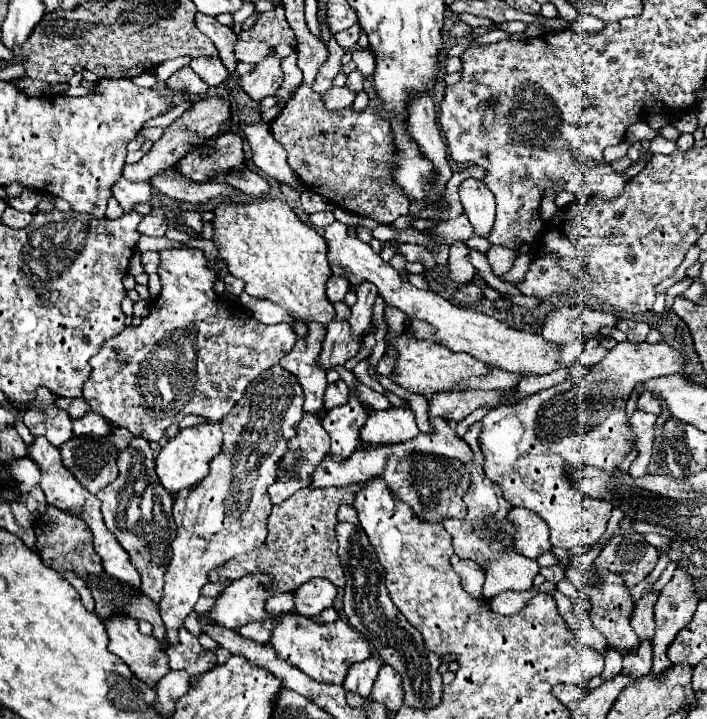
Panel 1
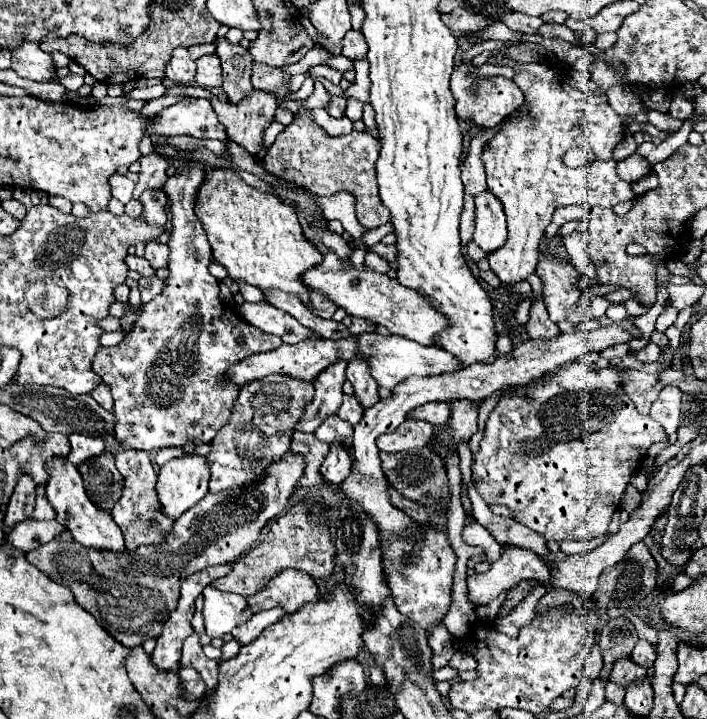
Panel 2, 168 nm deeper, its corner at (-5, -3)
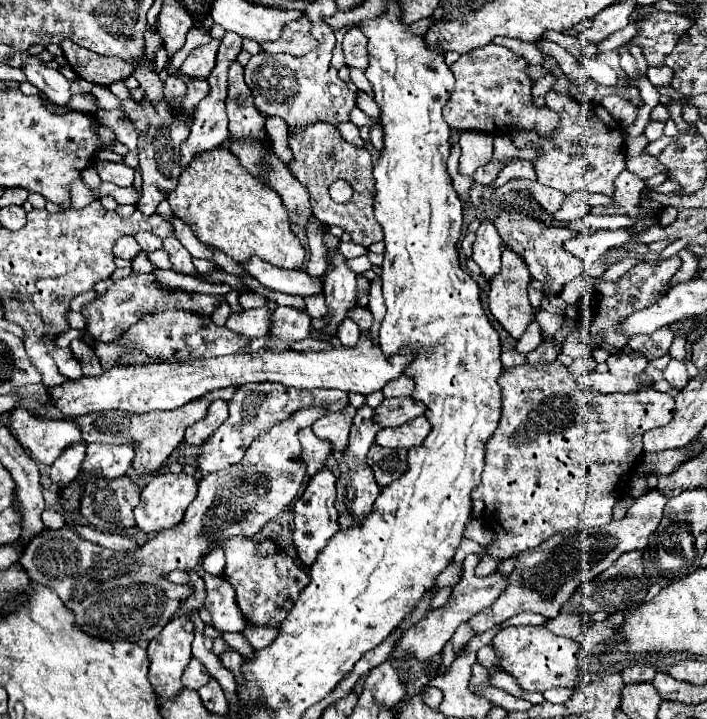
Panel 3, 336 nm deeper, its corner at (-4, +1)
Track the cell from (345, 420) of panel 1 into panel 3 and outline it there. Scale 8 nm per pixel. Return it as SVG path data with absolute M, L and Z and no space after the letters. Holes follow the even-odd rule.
M322 471L312 477L304 495L294 503L294 533L292 533L294 541L292 541L292 545L296 549L296 557L302 563L302 567L310 567L314 563L318 551L340 529L334 499L336 499L336 477L330 471Z

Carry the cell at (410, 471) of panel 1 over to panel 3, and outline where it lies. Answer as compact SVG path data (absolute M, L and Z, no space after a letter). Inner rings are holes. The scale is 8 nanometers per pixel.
M380 445L370 447L368 463L370 463L376 483L380 487L392 483L394 479L398 479L406 471L406 467L408 467L406 455L408 455L406 449L386 449Z

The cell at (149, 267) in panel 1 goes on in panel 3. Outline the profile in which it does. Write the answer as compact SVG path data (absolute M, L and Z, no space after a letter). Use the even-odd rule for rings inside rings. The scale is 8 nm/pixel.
M138 231L138 233L134 235L134 239L138 241L140 249L146 251L146 253L152 253L152 251L156 251L156 249L162 249L162 239L156 237L156 235L152 235L152 233L148 233L148 231Z

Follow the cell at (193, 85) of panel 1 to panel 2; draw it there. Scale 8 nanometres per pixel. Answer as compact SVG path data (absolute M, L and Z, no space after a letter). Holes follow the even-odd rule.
M175 49L171 55L171 61L167 63L165 69L167 79L175 81L175 83L191 83L193 75L195 75L195 61L189 57L187 49Z

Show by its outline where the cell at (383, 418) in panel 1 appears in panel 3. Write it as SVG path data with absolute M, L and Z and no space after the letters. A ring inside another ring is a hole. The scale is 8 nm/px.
M422 415L404 423L402 427L378 431L376 445L390 447L390 449L412 449L412 447L418 447L428 433L430 433L430 423Z

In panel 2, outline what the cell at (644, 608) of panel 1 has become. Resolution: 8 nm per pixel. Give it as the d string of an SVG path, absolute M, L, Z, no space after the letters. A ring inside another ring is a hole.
M639 639L633 653L631 653L631 659L643 667L651 667L655 661L655 645L651 645L645 639Z

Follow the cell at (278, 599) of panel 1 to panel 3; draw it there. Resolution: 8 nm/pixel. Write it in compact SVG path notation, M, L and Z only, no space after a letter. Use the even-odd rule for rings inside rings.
M252 623L242 633L252 643L254 649L268 647L268 643L272 643L272 639L276 639L276 635L278 635L278 631L272 627L262 627L262 625L252 625Z

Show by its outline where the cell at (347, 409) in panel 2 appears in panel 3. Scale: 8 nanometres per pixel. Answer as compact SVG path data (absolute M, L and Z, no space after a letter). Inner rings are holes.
M348 405L346 409L338 411L338 413L330 413L326 417L320 417L312 429L320 439L328 439L332 443L332 453L336 451L344 451L344 447L348 445L348 433L352 427L352 419L354 419L356 409L352 405Z

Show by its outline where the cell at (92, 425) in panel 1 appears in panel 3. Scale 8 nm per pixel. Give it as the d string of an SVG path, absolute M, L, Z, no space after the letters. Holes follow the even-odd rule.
M84 443L68 447L60 455L60 459L56 459L56 463L48 469L50 481L54 485L58 485L60 489L64 489L70 481L74 481L76 475L78 475L78 471L80 471L80 465L84 461L84 453L86 453L86 445Z

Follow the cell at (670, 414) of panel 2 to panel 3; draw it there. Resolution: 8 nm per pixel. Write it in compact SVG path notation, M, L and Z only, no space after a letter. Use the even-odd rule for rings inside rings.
M672 359L668 363L668 367L664 369L662 377L676 389L682 389L686 383L688 383L688 365L686 365L686 359L684 361L678 361L678 359Z

